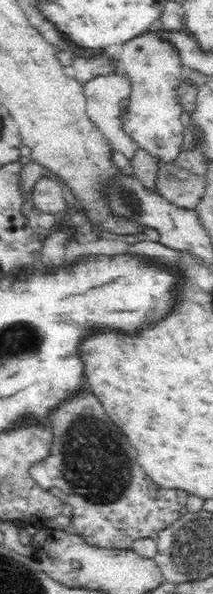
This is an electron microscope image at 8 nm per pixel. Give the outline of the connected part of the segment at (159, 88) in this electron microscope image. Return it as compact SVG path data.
M156 26L152 31L132 38L116 49L122 74L129 82L129 105L122 112L123 130L133 138L139 148L147 151L161 165L170 165L178 159L183 144L185 126L181 122L181 105L178 104L177 84L185 68L169 41L157 37Z

